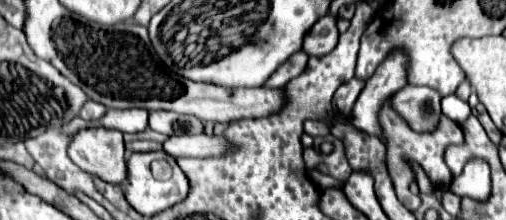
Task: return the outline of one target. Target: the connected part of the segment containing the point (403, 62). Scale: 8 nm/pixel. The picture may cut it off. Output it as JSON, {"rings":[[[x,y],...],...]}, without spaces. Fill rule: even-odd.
{"rings":[[[403,50],[391,52],[375,70],[375,74],[367,80],[363,92],[359,94],[355,108],[351,112],[351,124],[363,132],[371,132],[381,138],[377,112],[391,94],[405,88],[407,82],[407,64],[409,58]]]}

